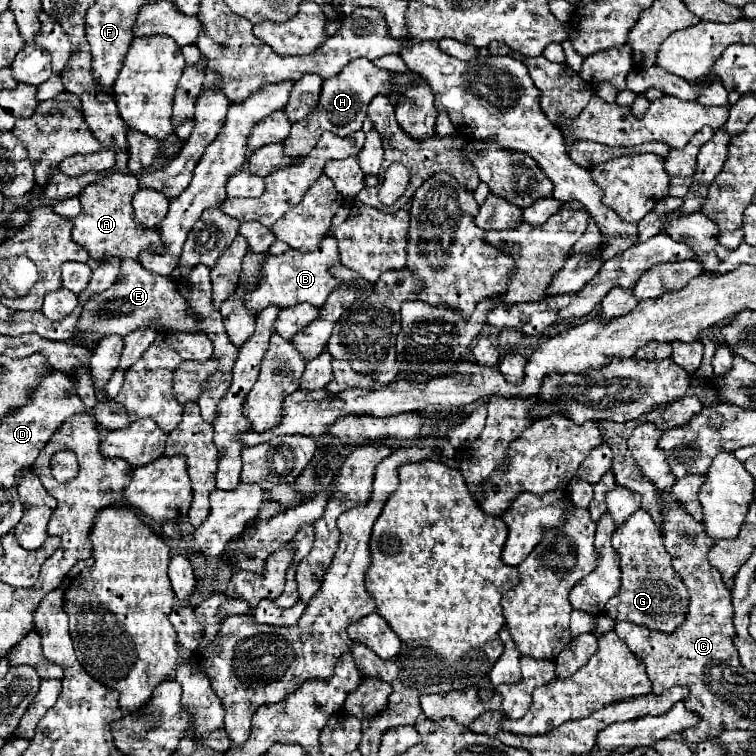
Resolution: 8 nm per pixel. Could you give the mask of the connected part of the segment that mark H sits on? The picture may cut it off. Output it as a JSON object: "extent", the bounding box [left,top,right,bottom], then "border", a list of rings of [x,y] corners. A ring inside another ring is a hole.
{"extent":[285,60,391,156],"border":[[[353,60],[351,64],[347,64],[347,68],[343,68],[343,72],[339,72],[339,76],[333,76],[331,80],[323,82],[319,108],[315,110],[313,116],[307,116],[307,120],[299,120],[293,124],[291,134],[285,140],[285,154],[287,156],[309,154],[323,130],[329,130],[339,136],[355,134],[363,126],[367,104],[377,94],[389,94],[389,88],[391,88],[391,78],[387,70],[377,68],[371,60]]]}

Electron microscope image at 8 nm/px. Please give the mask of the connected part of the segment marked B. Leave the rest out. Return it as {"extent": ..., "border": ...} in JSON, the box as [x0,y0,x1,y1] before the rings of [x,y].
{"extent":[245,236,339,314],"border":[[[327,236],[321,240],[319,248],[313,252],[297,252],[297,250],[287,250],[285,254],[279,256],[267,256],[263,264],[263,278],[251,294],[245,296],[245,304],[251,314],[257,314],[259,310],[267,308],[269,304],[277,304],[281,308],[295,306],[299,302],[309,302],[315,308],[321,308],[327,300],[327,296],[339,288],[339,280],[331,274],[331,268],[339,262],[339,248],[335,242],[335,236]]]}

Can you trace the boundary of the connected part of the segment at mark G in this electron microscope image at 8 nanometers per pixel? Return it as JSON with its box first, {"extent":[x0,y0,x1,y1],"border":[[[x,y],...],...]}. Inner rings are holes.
{"extent":[605,508,687,632],"border":[[[641,508],[631,514],[613,532],[613,548],[621,556],[621,590],[607,602],[605,612],[613,616],[613,620],[627,620],[661,632],[673,632],[687,612],[687,590],[671,566],[671,556],[651,516]]]}

